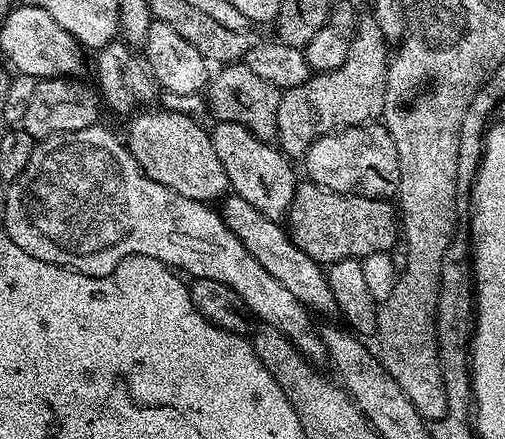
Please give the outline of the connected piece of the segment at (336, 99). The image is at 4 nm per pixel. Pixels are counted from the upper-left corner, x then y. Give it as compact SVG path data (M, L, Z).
M363 19L350 40L348 58L344 58L344 66L331 72L311 75L310 79L305 80L300 86L285 89L280 98L280 110L276 114L277 147L287 157L295 158L294 156L298 156L298 158L302 158L305 157L311 142L320 136L327 136L329 132L341 130L347 126L377 121L382 114L384 94L386 93L386 69L388 67L386 48L388 48L388 41L380 34L373 19Z

